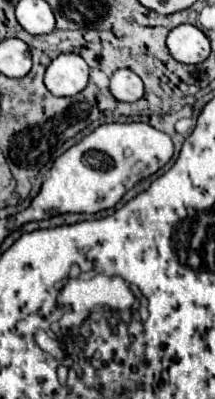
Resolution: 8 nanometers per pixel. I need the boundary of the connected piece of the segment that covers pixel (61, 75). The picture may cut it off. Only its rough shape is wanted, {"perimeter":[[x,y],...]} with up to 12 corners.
{"perimeter":[[60,55],[44,83],[52,95],[76,95],[88,83],[80,55]]}

